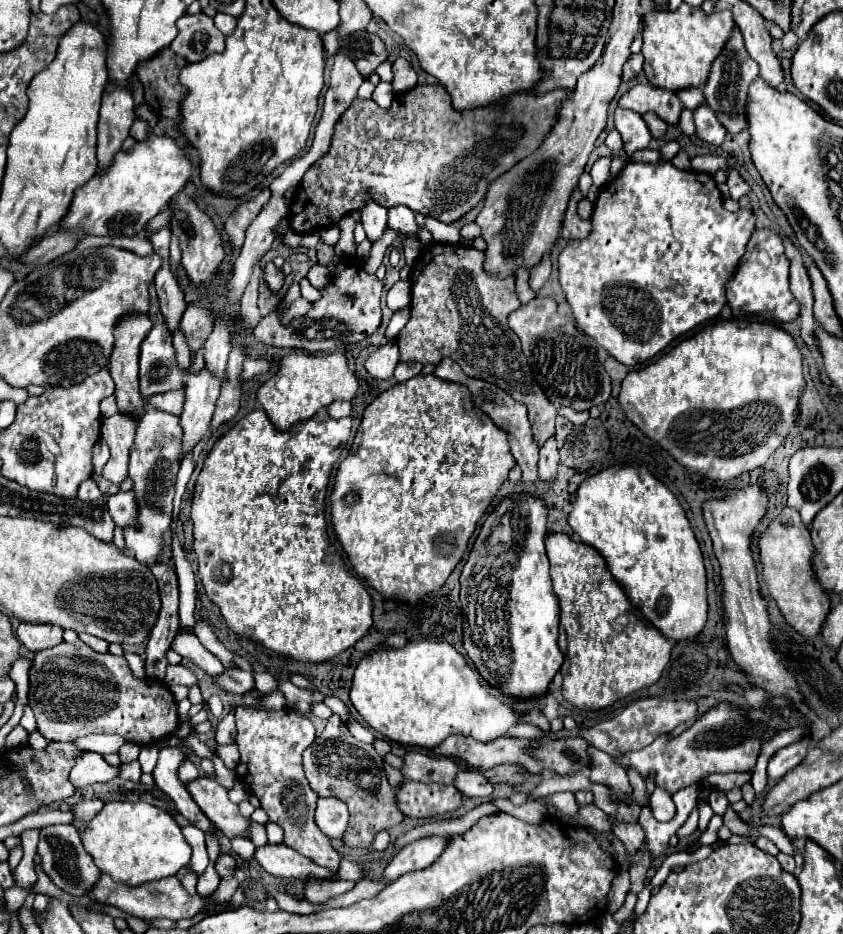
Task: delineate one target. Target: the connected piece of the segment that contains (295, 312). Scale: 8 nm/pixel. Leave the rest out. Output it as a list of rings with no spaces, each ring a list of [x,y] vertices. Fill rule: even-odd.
[[[299,297],[299,299],[293,301],[291,305],[287,305],[287,309],[281,311],[281,313],[283,313],[283,315],[279,315],[279,317],[281,317],[281,323],[283,323],[283,325],[289,325],[293,319],[303,317],[305,313],[309,313],[309,309],[311,309],[311,303],[309,303],[307,299]]]

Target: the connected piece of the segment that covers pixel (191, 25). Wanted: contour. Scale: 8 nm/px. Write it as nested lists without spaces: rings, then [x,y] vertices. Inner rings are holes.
[[[205,13],[183,15],[177,21],[177,27],[179,35],[171,43],[171,49],[189,63],[197,63],[211,53],[221,53],[225,49],[225,35]]]

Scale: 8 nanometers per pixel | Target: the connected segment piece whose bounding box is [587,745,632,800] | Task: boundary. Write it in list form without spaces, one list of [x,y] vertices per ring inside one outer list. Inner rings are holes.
[[[592,745],[587,749],[587,753],[591,757],[590,780],[610,788],[619,800],[629,798],[632,794],[632,788],[626,770],[616,758]]]

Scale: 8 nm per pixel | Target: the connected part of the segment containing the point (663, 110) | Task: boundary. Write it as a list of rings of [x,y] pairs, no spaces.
[[[635,85],[631,87],[619,101],[619,107],[623,109],[631,109],[639,115],[653,111],[657,113],[667,125],[677,125],[683,105],[681,101],[677,101],[677,95],[667,91],[667,89],[659,89],[653,85]]]

